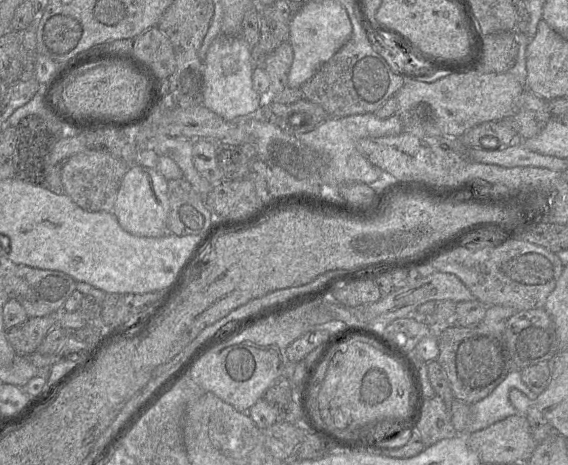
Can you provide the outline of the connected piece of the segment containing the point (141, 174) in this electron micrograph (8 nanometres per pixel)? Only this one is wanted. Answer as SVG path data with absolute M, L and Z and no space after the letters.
M134 164L128 168L119 187L112 213L120 226L139 237L162 237L168 232L168 181L156 169Z

